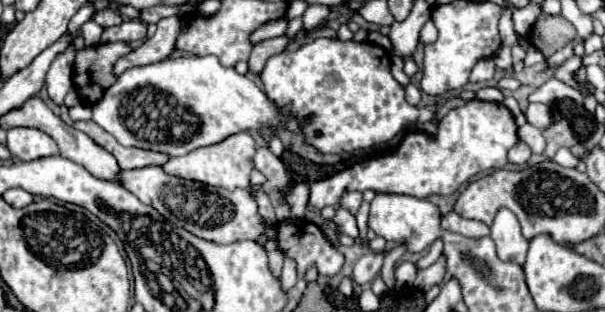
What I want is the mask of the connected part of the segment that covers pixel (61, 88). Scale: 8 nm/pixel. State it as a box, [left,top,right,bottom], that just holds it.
[47,45,75,105]

